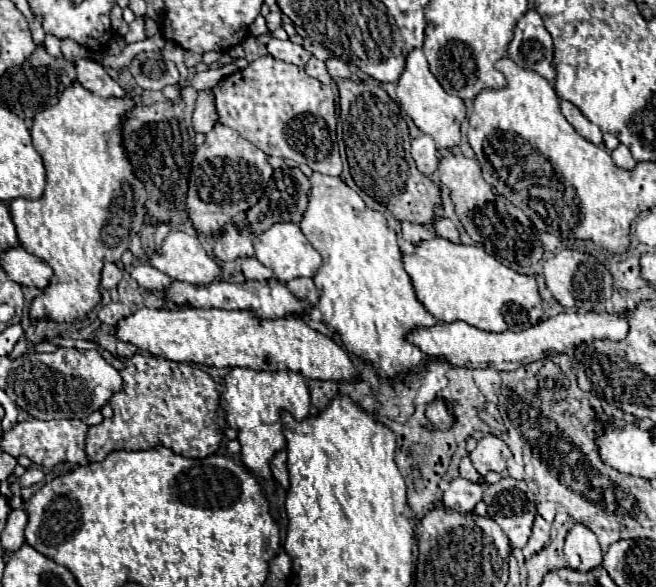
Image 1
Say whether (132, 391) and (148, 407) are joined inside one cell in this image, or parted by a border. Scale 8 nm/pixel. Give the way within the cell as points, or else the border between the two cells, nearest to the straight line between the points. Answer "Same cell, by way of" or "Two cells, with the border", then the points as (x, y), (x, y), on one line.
Same cell, by way of (137, 401)

